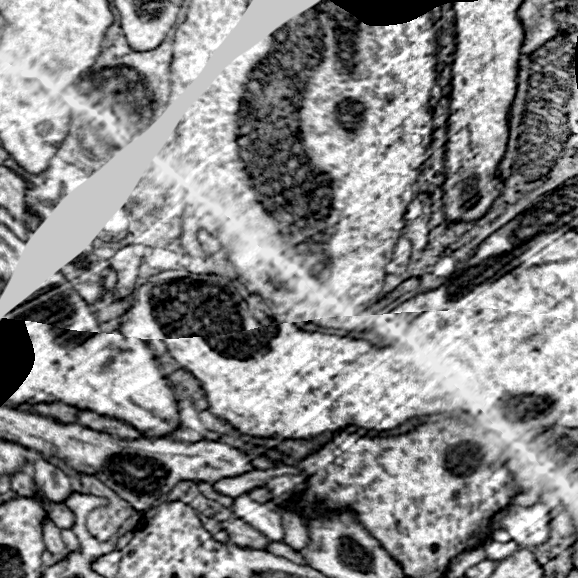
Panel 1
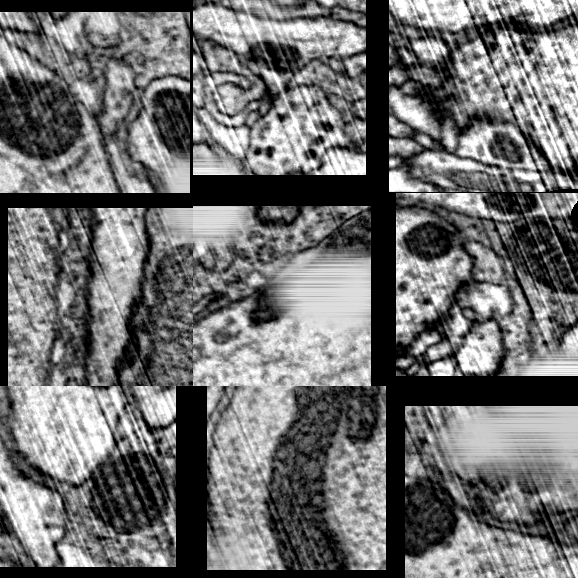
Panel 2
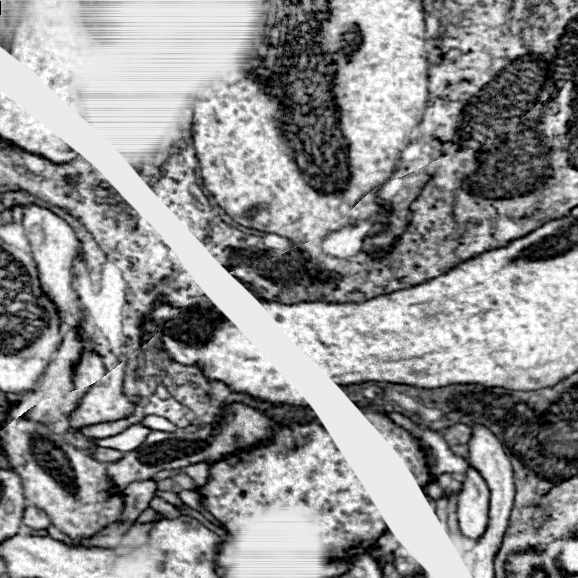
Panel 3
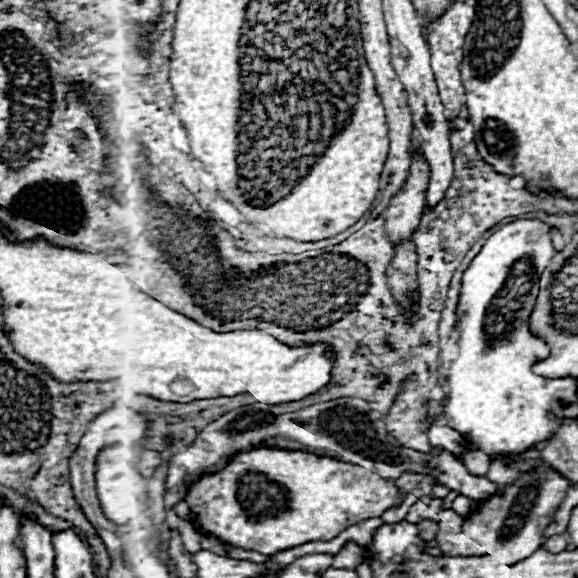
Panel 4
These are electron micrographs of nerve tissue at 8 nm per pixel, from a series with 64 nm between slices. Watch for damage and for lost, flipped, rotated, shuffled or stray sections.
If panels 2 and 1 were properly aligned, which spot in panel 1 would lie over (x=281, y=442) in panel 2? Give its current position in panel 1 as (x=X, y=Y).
(x=251, y=68)

